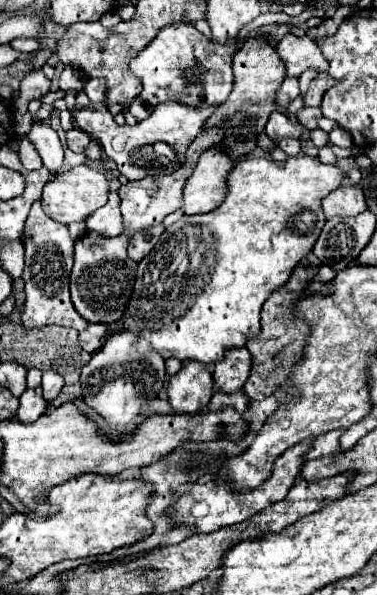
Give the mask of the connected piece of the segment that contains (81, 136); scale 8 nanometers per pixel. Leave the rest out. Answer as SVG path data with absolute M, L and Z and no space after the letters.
M77 127L67 131L67 145L73 153L83 153L83 149L89 145L89 141L91 141L91 137L85 131L77 129Z

